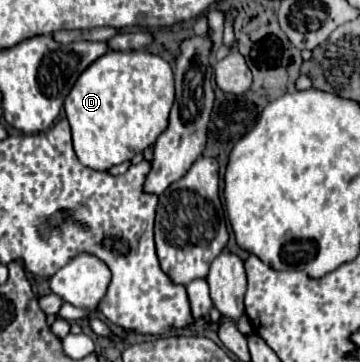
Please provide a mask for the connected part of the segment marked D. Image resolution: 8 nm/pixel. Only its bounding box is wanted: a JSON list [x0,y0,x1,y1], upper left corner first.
[65,50,175,170]

